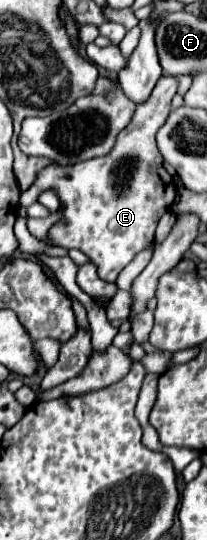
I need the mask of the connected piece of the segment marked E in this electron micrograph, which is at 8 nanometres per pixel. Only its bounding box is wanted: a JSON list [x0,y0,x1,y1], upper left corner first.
[20,75,177,283]

